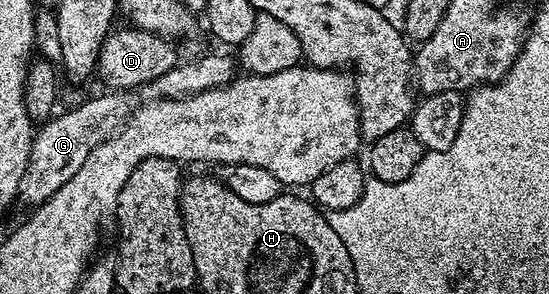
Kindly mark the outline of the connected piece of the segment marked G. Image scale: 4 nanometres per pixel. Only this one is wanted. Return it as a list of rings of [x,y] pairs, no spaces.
[[[103,92],[100,98],[91,98],[73,110],[67,110],[64,114],[59,112],[46,119],[31,139],[29,164],[19,185],[18,201],[29,208],[48,202],[53,192],[57,192],[57,188],[61,188],[61,184],[65,184],[65,180],[69,180],[73,172],[89,160],[89,152],[111,137],[131,117],[133,105],[127,98],[130,97],[123,92]]]

